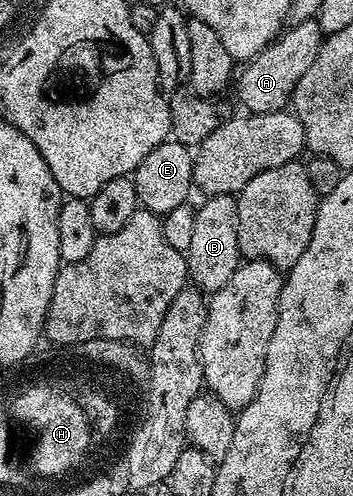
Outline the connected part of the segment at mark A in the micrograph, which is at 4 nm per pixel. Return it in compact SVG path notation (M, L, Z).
M307 20L289 27L256 58L247 61L239 78L238 96L249 113L270 113L281 111L290 101L298 82L318 58L323 44L324 33L316 20Z

